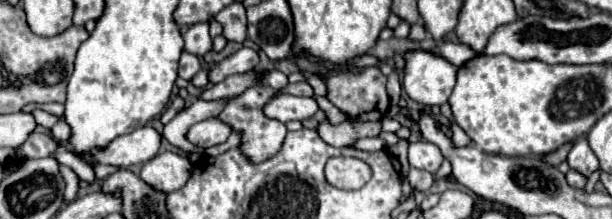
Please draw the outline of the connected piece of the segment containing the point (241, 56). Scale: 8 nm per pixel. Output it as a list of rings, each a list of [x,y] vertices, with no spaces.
[[[242,47],[240,51],[236,51],[228,59],[220,61],[218,65],[214,65],[208,71],[208,79],[210,79],[210,83],[216,85],[216,83],[224,81],[228,75],[252,71],[256,65],[258,65],[258,53],[254,49],[250,49],[250,47]]]

